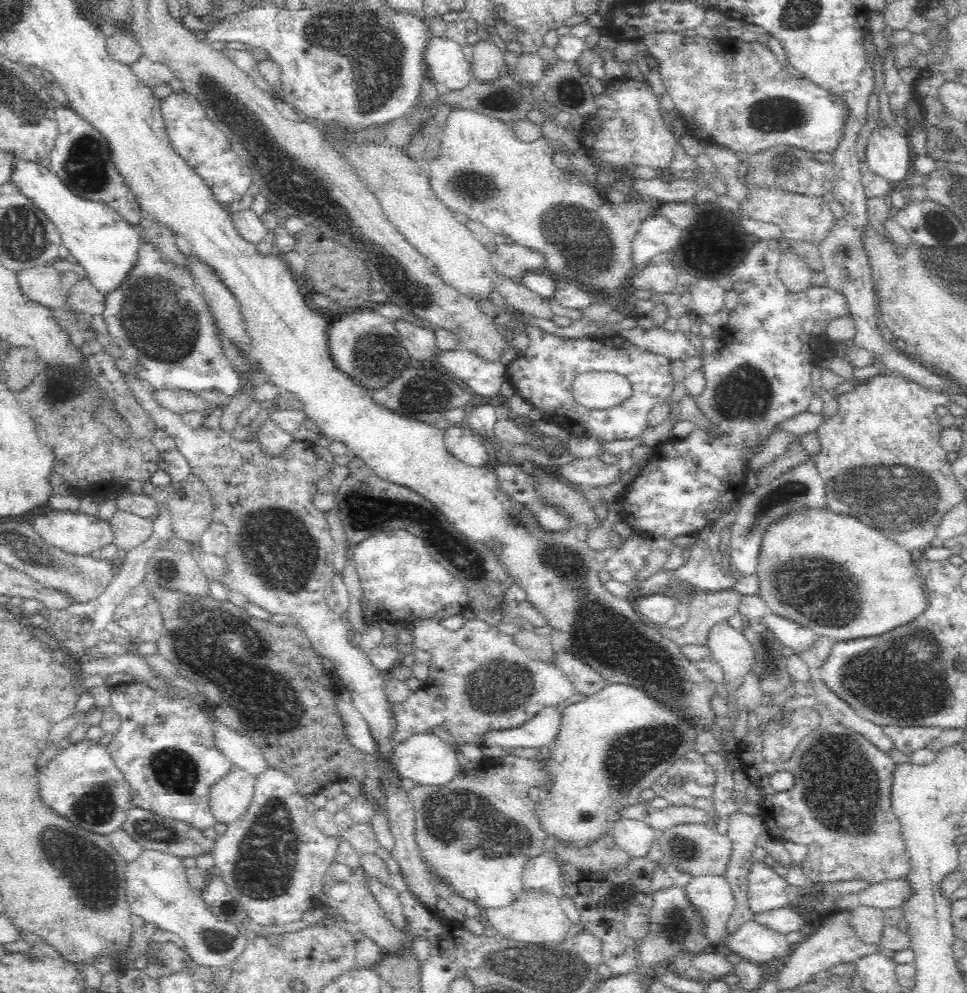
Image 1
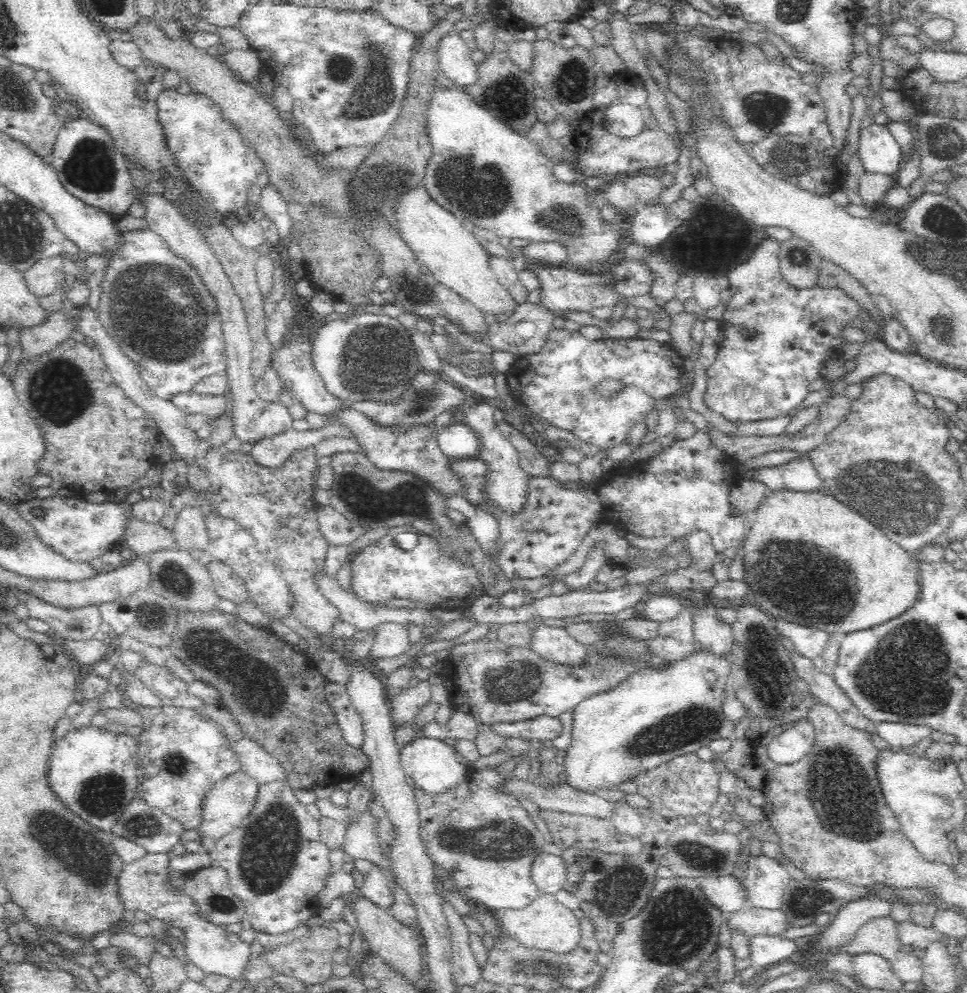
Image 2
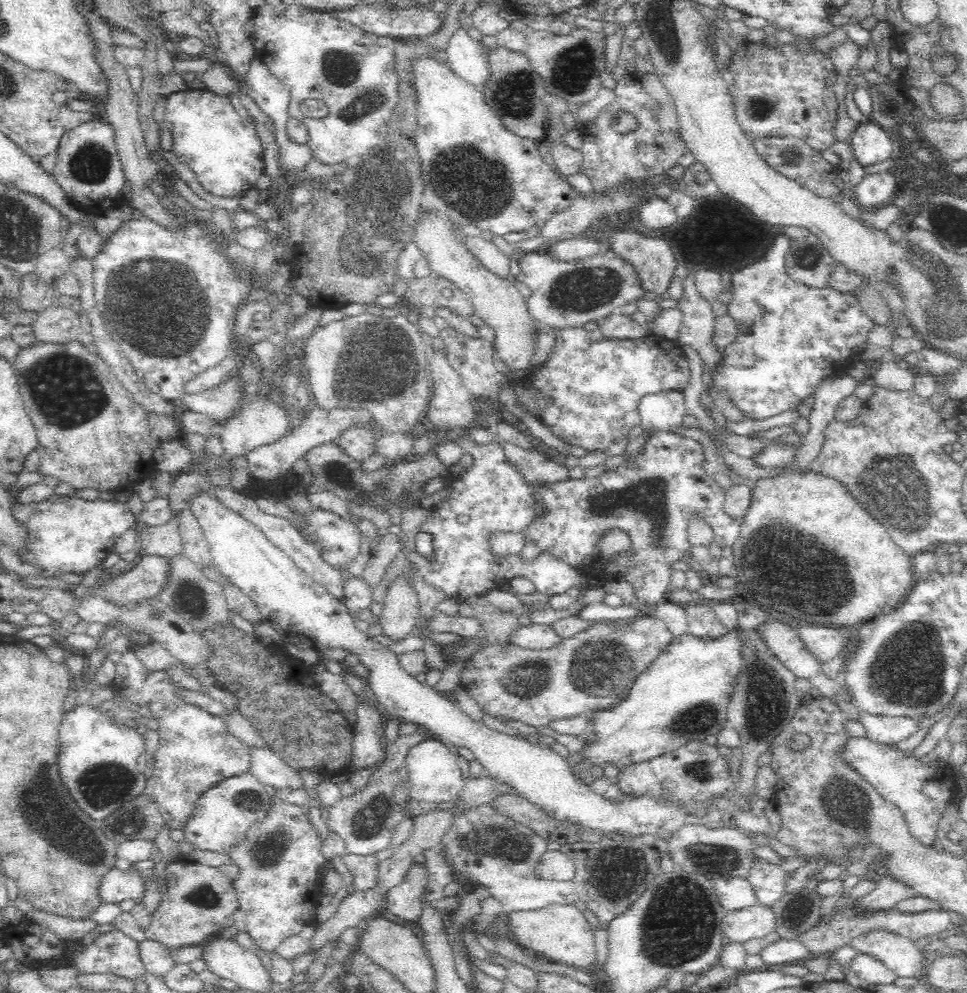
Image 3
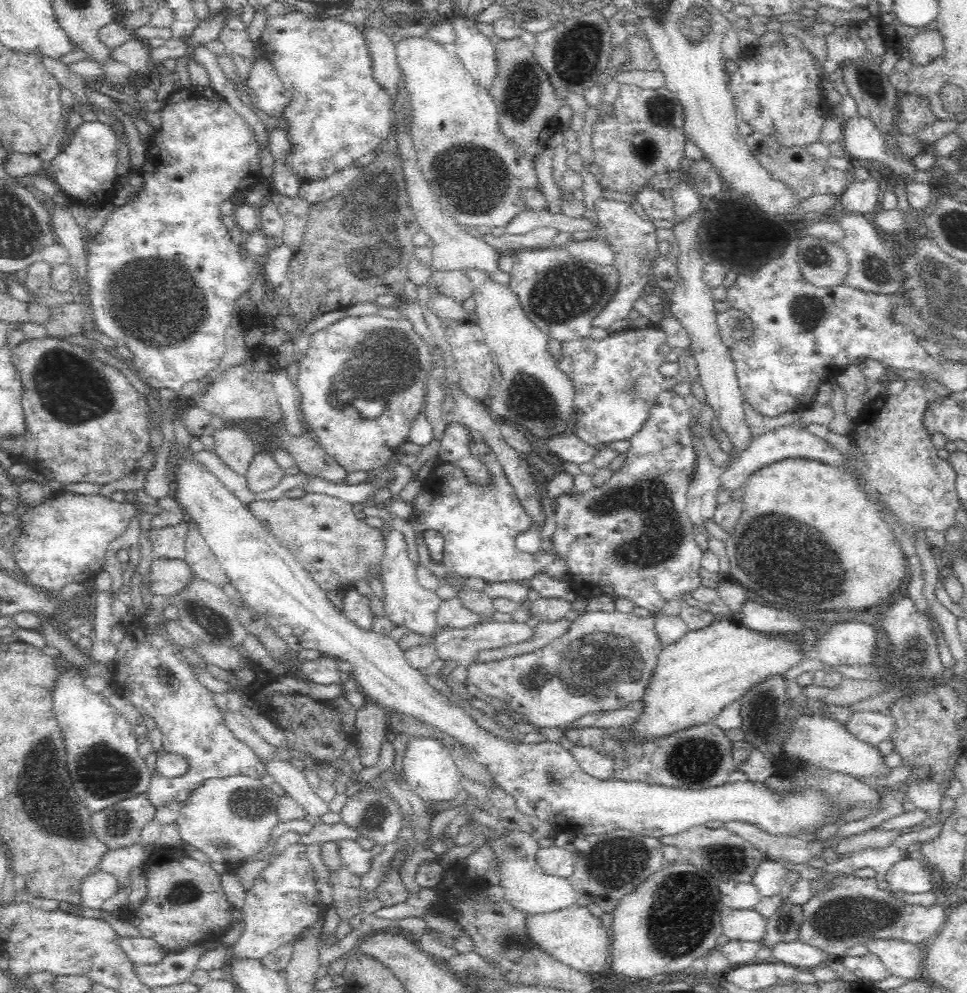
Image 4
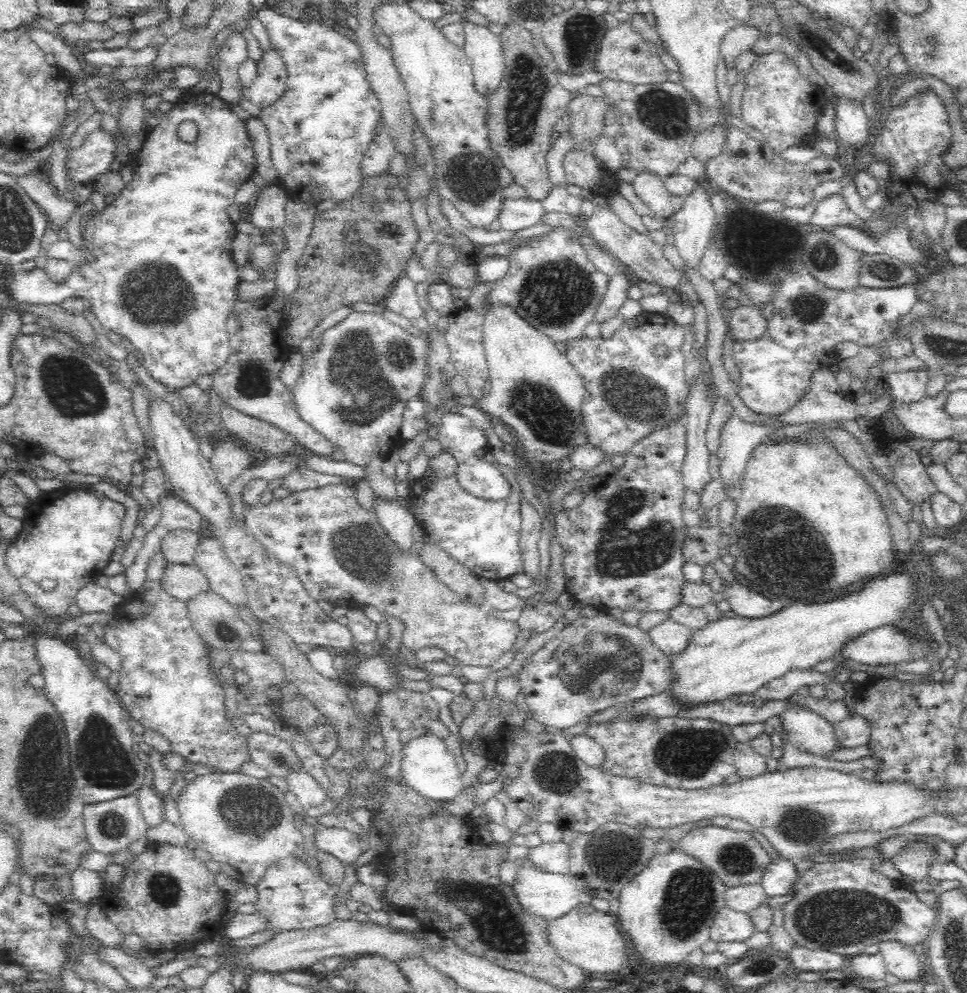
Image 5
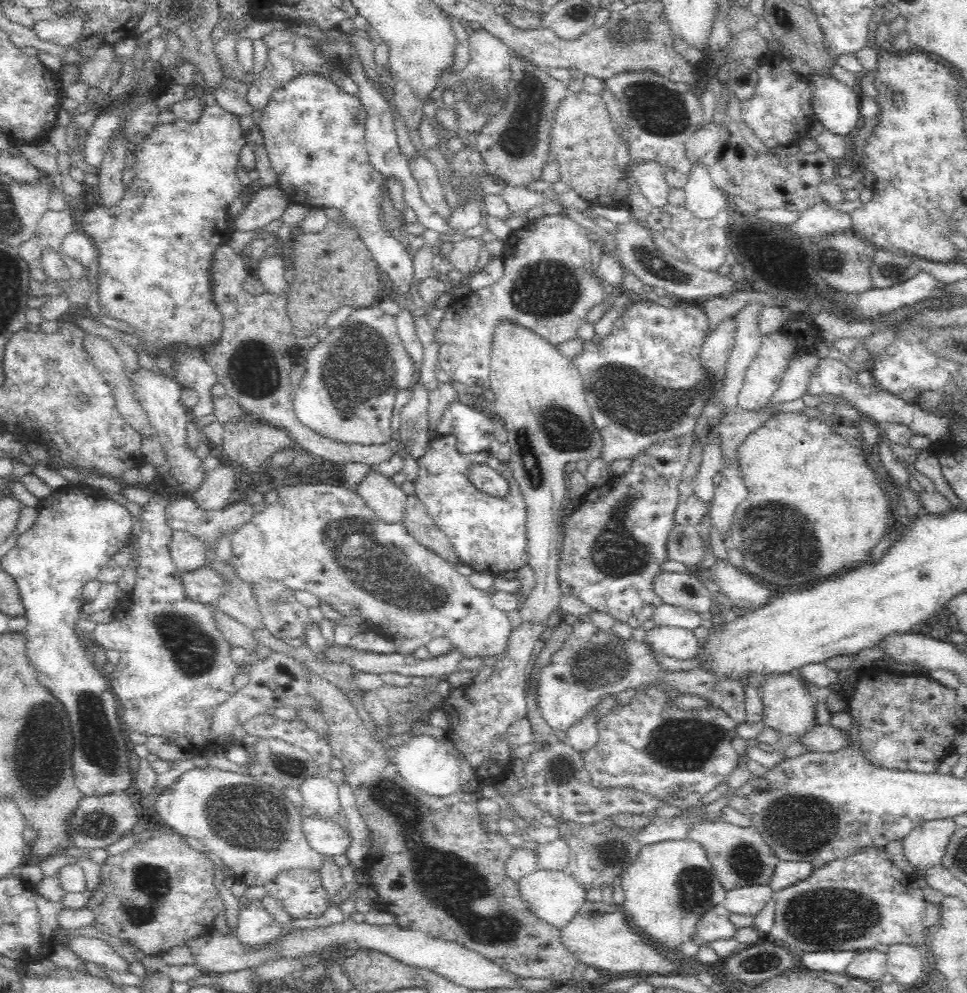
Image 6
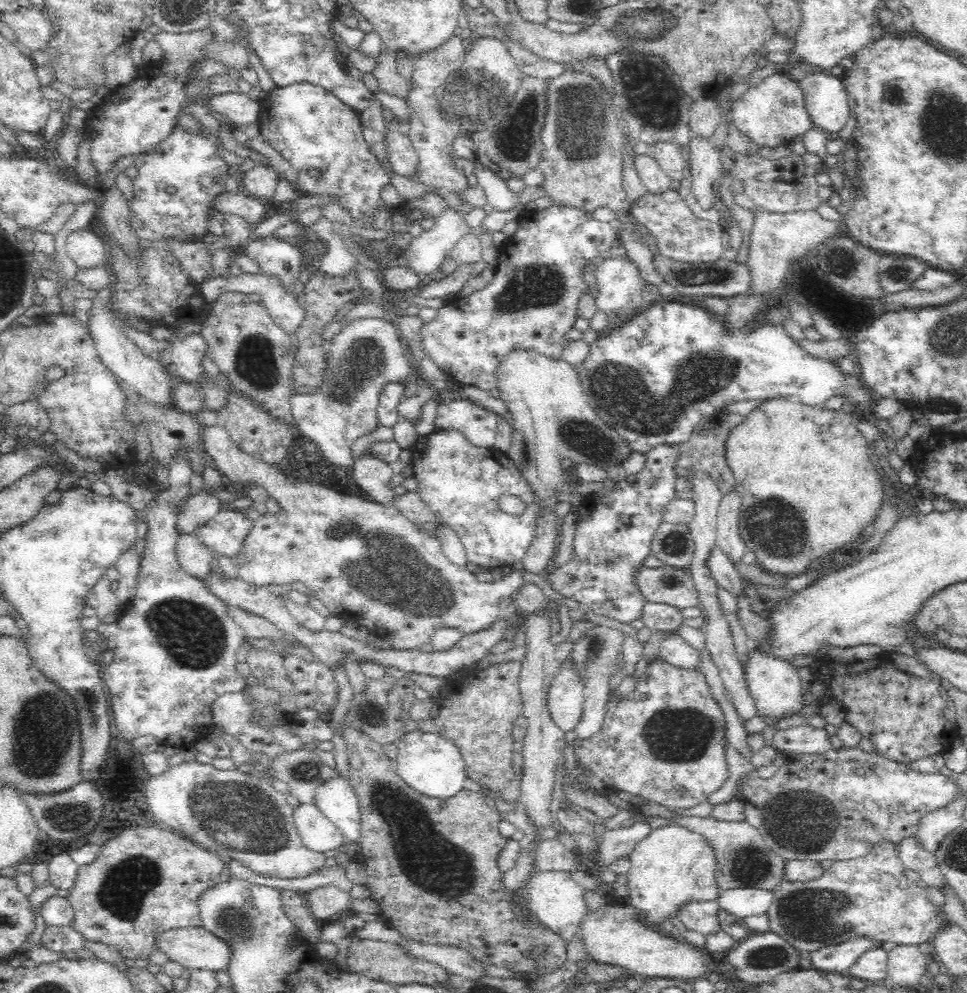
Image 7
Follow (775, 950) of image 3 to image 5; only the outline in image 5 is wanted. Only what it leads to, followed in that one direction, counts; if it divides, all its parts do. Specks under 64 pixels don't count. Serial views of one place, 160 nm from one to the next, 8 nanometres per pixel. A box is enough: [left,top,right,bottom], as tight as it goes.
[784,945,844,972]

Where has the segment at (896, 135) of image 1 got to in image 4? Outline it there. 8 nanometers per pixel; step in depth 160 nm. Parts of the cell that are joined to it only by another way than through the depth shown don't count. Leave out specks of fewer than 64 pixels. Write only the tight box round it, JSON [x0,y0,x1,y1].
[842,114,914,175]

